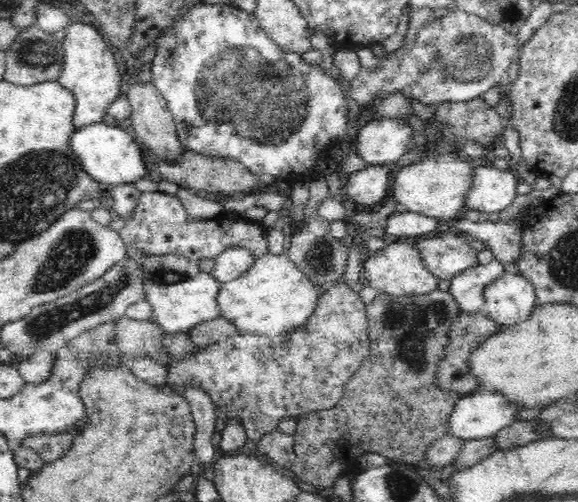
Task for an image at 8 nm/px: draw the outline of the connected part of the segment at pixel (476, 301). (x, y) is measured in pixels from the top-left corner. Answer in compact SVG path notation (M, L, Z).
M492 260L490 263L480 263L451 279L449 291L455 295L455 299L461 303L464 311L468 313L482 312L485 309L485 292L487 286L505 278L509 272L505 270L505 264L500 260Z

